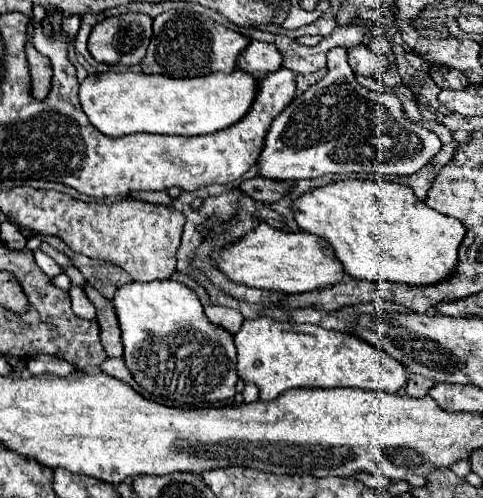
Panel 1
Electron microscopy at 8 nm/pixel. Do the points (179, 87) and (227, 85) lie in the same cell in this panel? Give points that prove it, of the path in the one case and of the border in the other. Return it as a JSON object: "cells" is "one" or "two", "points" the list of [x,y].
{"cells":"one","points":[[203,93]]}

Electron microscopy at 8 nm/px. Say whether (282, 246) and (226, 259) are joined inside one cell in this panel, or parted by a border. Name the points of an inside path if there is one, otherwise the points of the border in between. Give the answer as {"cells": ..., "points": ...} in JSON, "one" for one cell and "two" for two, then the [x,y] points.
{"cells":"one","points":[[252,252]]}

